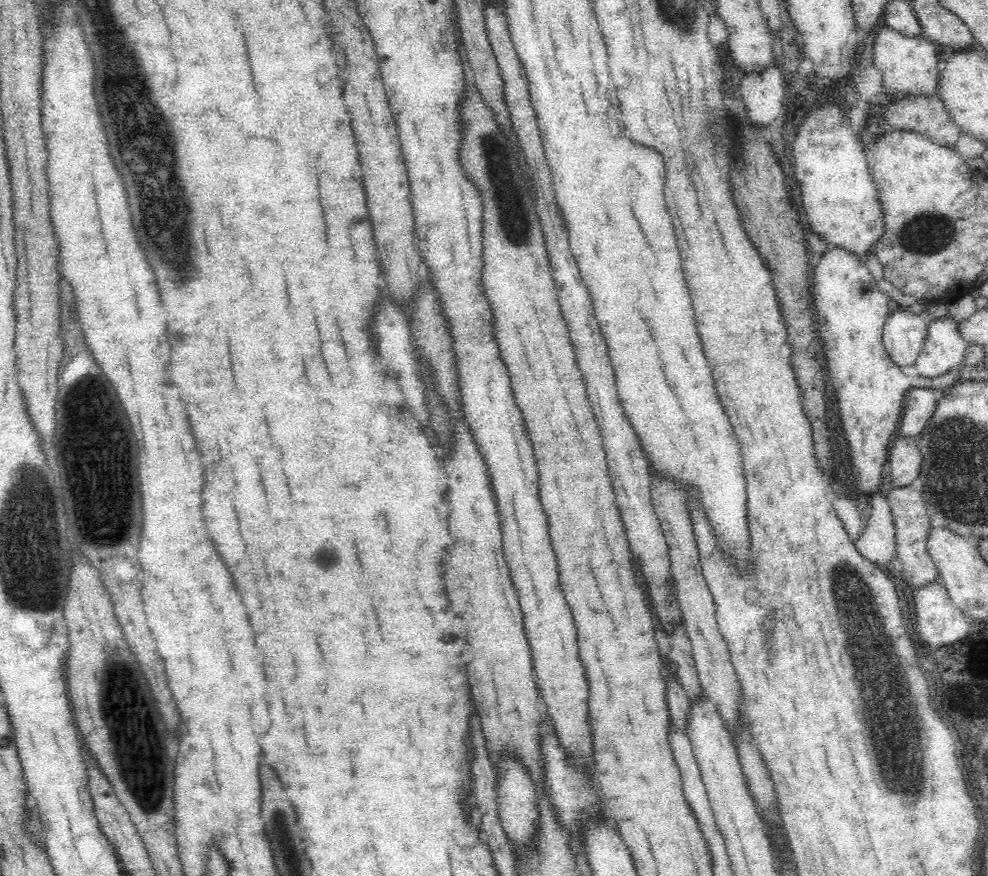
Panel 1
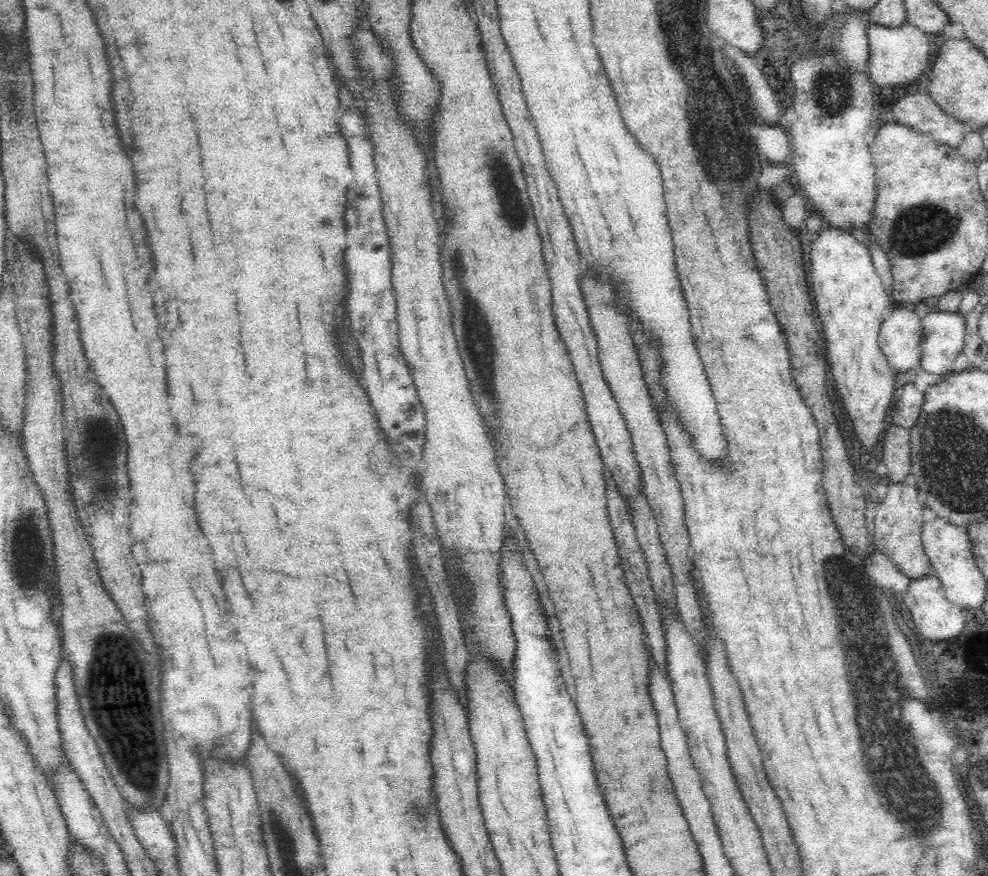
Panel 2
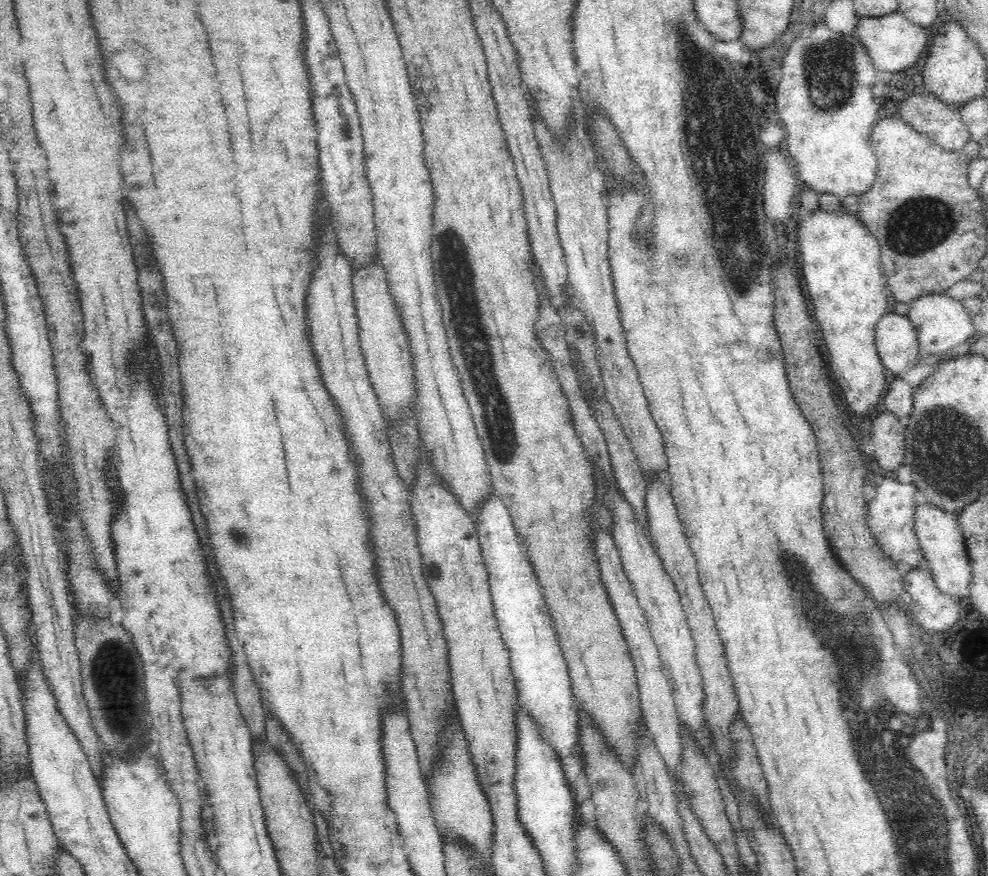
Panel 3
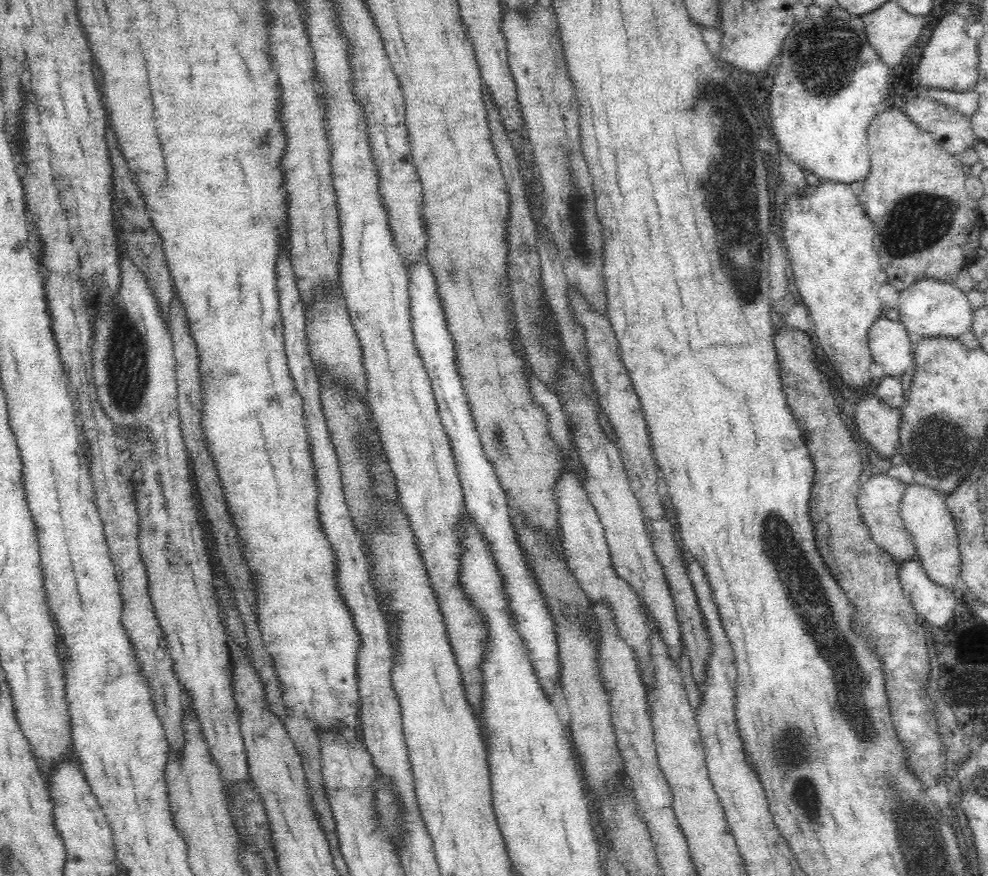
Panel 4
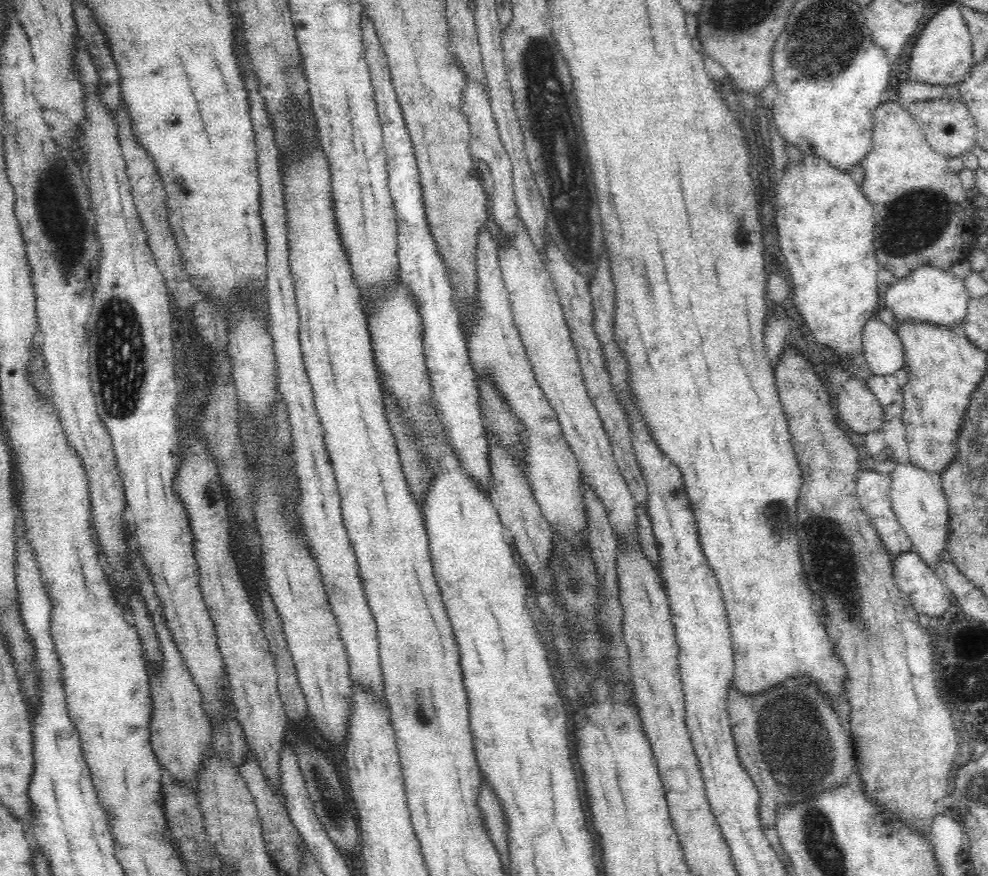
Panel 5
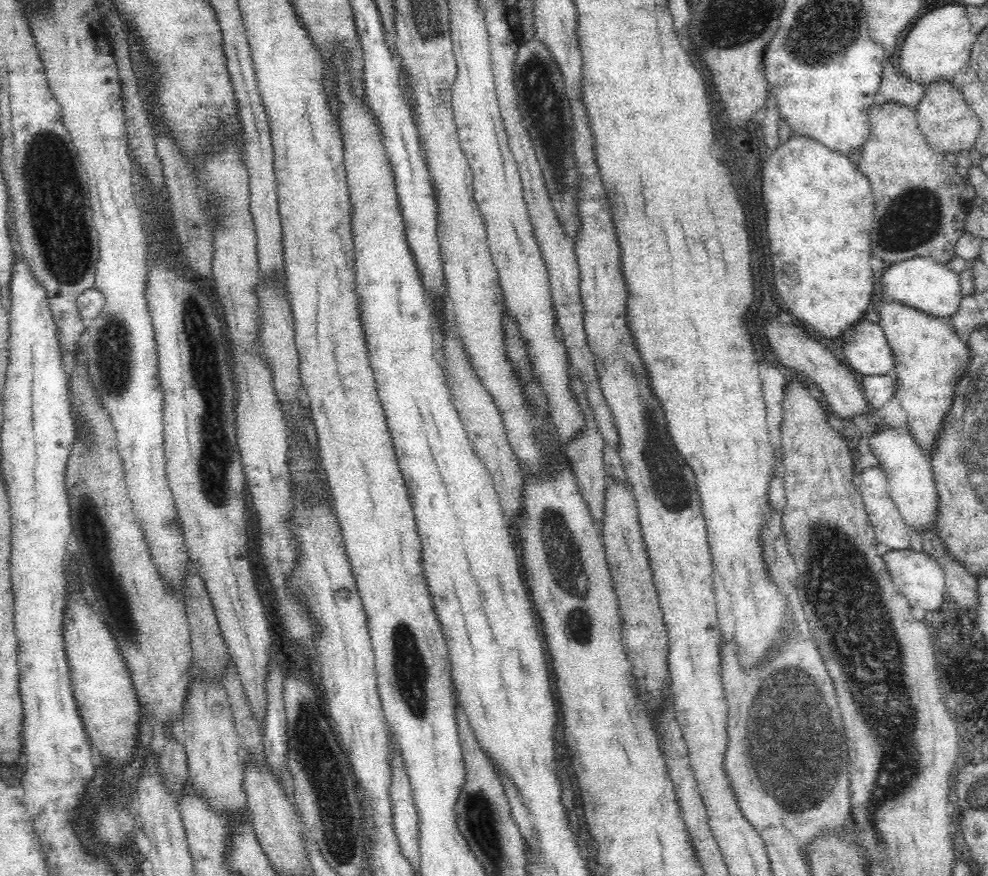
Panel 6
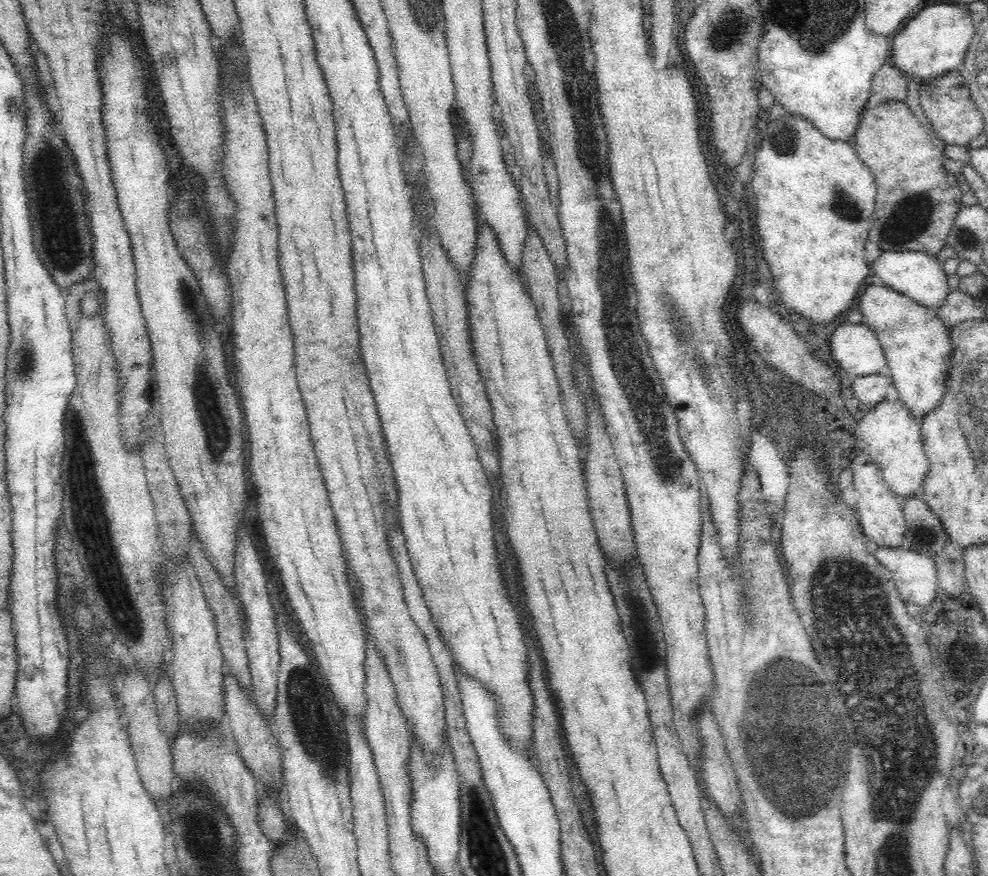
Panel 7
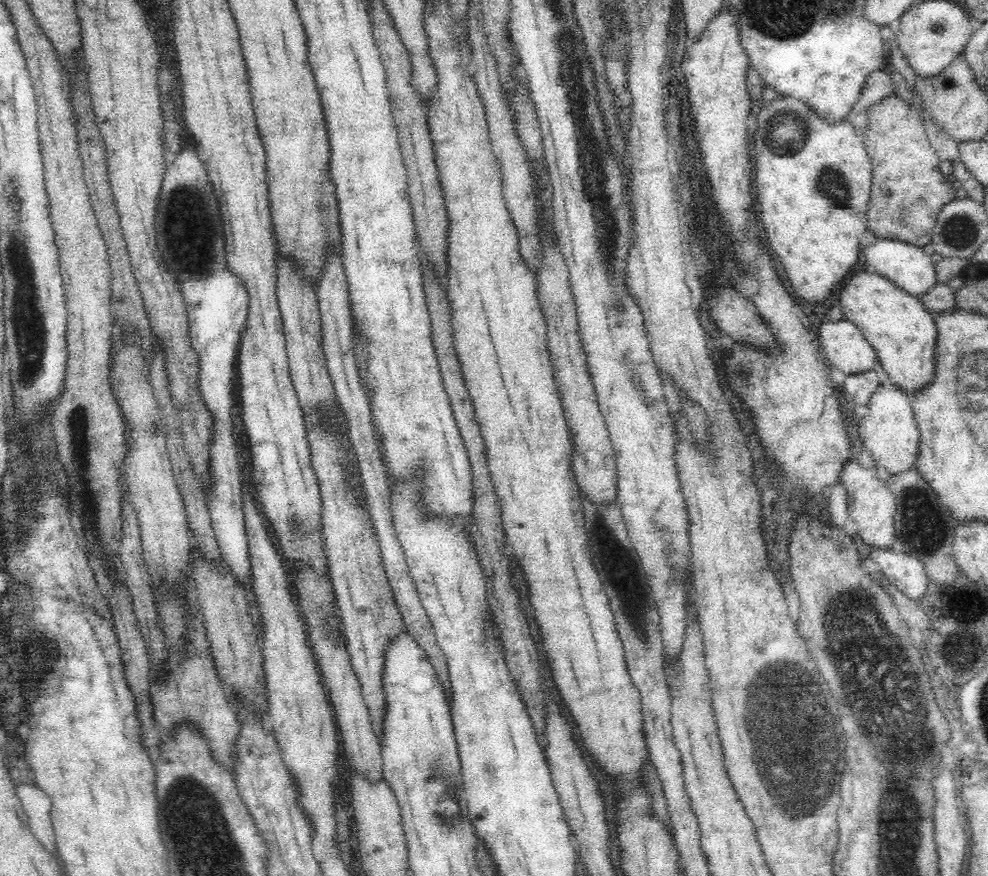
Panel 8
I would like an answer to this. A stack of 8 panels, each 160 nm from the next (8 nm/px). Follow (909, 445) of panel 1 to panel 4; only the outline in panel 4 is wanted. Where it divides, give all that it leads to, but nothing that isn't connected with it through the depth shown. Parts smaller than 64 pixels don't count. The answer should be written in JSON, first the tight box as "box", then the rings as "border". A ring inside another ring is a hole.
{"box":[853,395,901,458],"border":[[[865,395],[854,402],[853,434],[876,450],[882,458],[896,454],[901,409],[884,404],[876,396]]]}

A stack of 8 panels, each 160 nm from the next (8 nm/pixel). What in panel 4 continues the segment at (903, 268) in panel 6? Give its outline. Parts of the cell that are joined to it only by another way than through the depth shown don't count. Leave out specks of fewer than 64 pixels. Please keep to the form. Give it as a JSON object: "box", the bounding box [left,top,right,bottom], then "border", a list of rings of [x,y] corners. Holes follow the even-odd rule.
{"box":[896,278,972,342],"border":[[[924,278],[914,282],[909,288],[900,291],[899,298],[897,300],[896,308],[900,313],[899,321],[905,327],[908,333],[908,338],[914,342],[914,334],[922,337],[940,337],[951,336],[957,338],[961,334],[965,334],[971,331],[972,325],[972,307],[966,297],[966,294],[956,287],[954,283],[944,282],[944,280],[936,278]]]}

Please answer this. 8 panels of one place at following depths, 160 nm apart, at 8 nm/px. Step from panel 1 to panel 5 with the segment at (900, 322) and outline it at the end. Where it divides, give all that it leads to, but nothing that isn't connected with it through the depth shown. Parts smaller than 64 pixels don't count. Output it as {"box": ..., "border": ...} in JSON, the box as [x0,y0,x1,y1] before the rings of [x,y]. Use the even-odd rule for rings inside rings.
{"box":[862,318,904,375],"border":[[[877,318],[866,322],[862,334],[863,354],[872,375],[892,375],[904,366],[904,349],[893,327]]]}

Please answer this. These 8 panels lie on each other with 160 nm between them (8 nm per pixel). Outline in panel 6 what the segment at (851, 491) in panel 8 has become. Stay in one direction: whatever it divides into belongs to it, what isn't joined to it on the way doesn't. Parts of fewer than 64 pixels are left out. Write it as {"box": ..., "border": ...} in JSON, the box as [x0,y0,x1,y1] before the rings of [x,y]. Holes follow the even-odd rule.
{"box":[859,466,910,550],"border":[[[879,466],[865,468],[861,472],[859,491],[869,523],[875,529],[876,542],[892,550],[908,549],[910,528],[890,498],[884,470]]]}

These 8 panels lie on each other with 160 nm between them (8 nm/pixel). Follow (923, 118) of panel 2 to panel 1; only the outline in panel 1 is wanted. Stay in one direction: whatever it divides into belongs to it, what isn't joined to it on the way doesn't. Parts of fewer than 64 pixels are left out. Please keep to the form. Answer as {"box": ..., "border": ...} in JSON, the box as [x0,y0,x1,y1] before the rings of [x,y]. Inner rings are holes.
{"box":[882,94,962,147],"border":[[[936,94],[897,99],[882,112],[886,128],[912,130],[940,146],[954,147],[962,133]]]}

